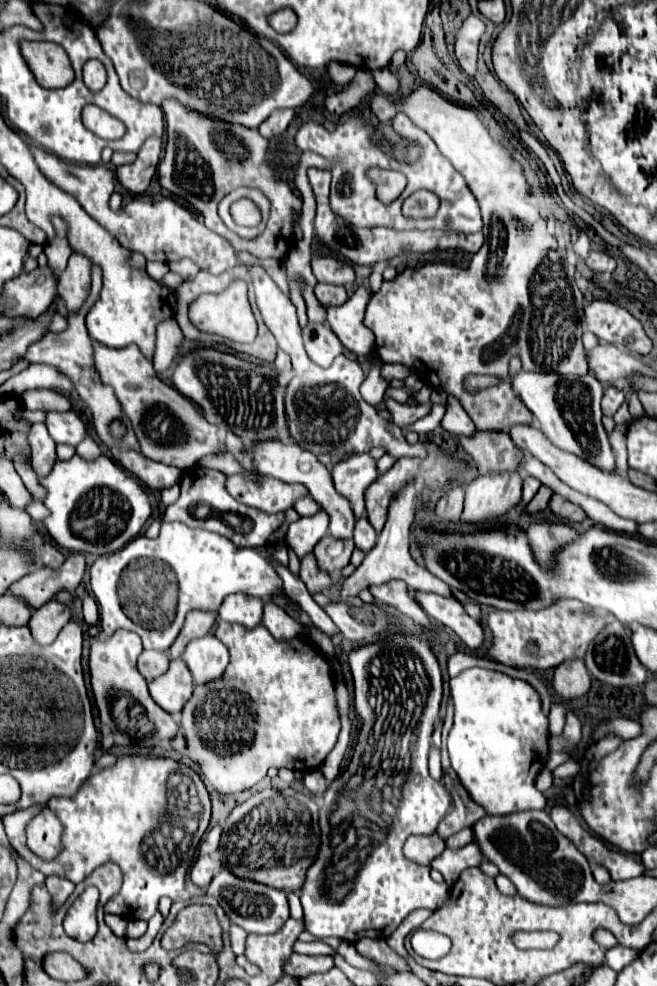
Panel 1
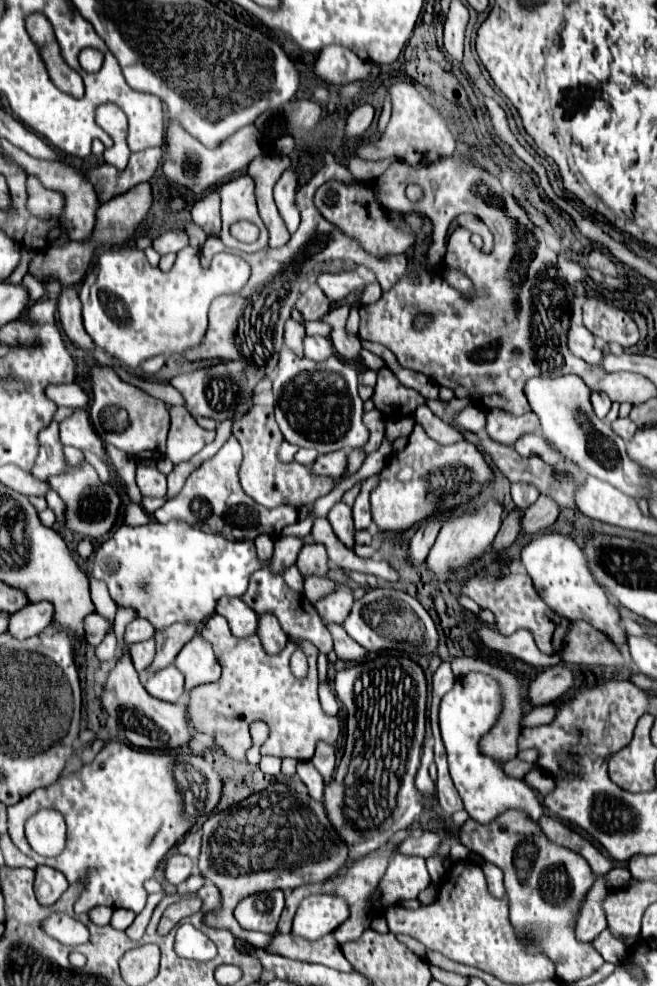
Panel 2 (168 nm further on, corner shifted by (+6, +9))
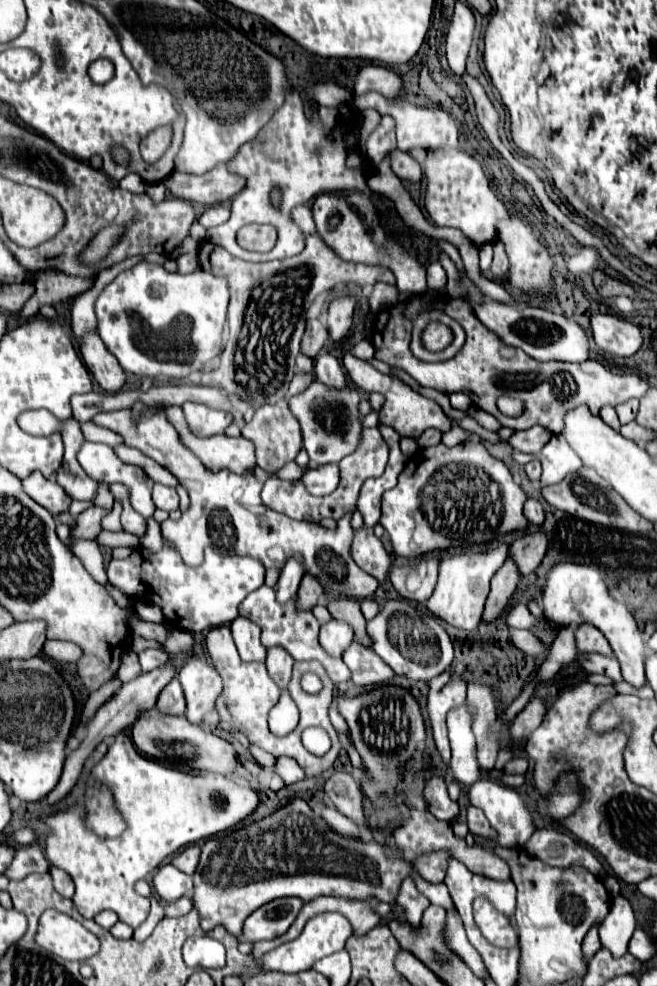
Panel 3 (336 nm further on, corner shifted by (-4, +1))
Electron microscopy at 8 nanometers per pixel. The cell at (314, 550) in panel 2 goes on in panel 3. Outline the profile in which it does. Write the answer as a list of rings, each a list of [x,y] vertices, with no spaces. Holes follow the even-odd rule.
[[[303,576],[301,580],[301,586],[299,586],[299,592],[297,592],[297,608],[301,612],[305,610],[313,610],[317,604],[319,604],[319,598],[323,598],[323,586],[319,584],[317,578],[313,576]]]

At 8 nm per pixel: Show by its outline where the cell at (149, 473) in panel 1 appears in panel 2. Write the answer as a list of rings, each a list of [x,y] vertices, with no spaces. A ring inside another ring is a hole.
[[[145,462],[137,464],[137,486],[143,496],[165,496],[167,494],[167,478],[157,470],[157,466],[149,466]]]

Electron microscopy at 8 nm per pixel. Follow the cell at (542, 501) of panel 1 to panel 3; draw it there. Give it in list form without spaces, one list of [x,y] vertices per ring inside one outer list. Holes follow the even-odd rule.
[[[507,558],[505,564],[497,570],[497,574],[491,580],[491,592],[487,596],[487,604],[485,604],[485,612],[483,612],[485,624],[495,622],[507,610],[507,604],[519,584],[519,578],[521,576],[519,576],[515,562],[511,558]]]

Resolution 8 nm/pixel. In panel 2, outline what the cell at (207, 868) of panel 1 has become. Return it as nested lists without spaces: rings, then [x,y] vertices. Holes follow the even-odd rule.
[[[171,854],[165,860],[165,878],[169,884],[179,886],[183,884],[195,870],[195,860],[189,860],[189,856]]]

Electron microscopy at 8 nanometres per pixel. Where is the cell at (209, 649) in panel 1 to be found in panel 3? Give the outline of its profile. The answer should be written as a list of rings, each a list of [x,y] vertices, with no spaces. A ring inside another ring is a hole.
[[[189,658],[179,672],[179,682],[187,700],[187,720],[191,724],[201,724],[203,716],[215,710],[215,700],[223,690],[223,680],[219,678],[219,672],[209,662]]]

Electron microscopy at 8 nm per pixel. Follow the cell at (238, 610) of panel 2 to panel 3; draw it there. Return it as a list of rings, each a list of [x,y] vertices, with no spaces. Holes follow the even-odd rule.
[[[235,618],[231,622],[231,634],[243,662],[263,662],[265,646],[259,640],[259,628],[247,618]]]

